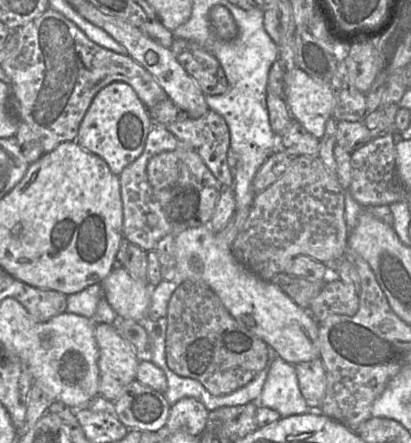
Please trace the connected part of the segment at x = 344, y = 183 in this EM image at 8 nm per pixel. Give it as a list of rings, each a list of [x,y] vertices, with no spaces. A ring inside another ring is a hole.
[[[339,121],[334,148],[335,175],[344,190],[351,183],[351,153],[372,140],[362,122]]]

